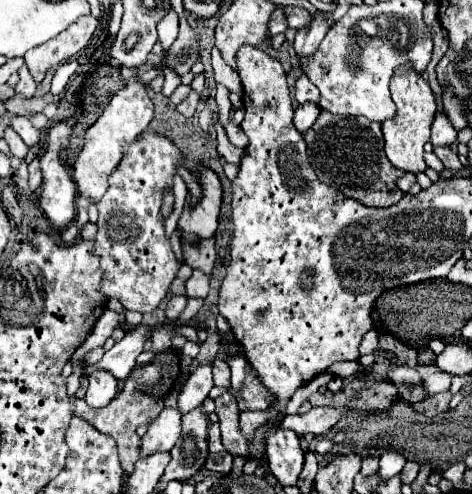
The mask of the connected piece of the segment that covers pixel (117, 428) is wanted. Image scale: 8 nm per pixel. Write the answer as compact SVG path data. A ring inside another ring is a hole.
M127 380L124 384L124 392L120 396L116 396L112 400L112 404L108 404L108 408L88 408L88 404L84 404L84 400L76 400L74 402L74 414L82 420L86 420L90 426L94 426L98 432L108 434L116 440L118 444L118 454L120 454L120 462L124 468L124 478L130 476L136 460L140 458L140 438L136 436L136 428L142 424L150 424L160 412L162 412L162 400L154 398L150 394L142 391L142 386L134 381Z

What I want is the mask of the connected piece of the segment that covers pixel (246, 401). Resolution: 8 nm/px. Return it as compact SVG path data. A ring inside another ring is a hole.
M246 364L246 378L242 382L242 390L234 392L234 398L238 402L240 412L266 410L276 402L276 396L260 382L260 378L256 376L256 370L250 364Z

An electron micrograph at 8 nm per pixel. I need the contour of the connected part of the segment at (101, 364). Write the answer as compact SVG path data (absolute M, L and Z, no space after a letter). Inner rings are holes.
M144 324L136 326L120 342L116 342L110 350L106 350L104 356L96 364L84 364L82 374L90 376L96 370L106 370L118 380L128 378L132 368L136 366L136 356L138 352L144 350L144 342L148 338L150 338L150 328Z

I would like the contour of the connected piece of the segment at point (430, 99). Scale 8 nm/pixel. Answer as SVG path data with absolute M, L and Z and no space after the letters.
M400 68L400 72L396 72L396 76L392 78L392 84L390 84L390 92L392 92L392 100L398 108L398 114L396 114L396 118L386 120L382 124L384 152L396 168L410 172L410 174L420 174L426 170L426 162L424 162L422 154L424 154L424 144L430 140L432 116L436 114L434 94L432 94L428 82L422 76L416 76L412 72L412 68Z

